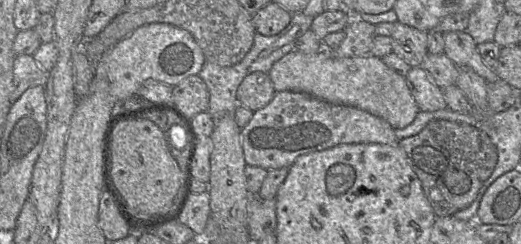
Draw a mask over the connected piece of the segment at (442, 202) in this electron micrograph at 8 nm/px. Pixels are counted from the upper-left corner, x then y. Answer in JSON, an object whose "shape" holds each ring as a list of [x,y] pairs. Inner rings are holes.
{"shape":[[[448,120],[431,121],[418,134],[399,140],[398,145],[405,151],[437,217],[453,216],[469,207],[498,161],[496,146],[484,131]]]}

